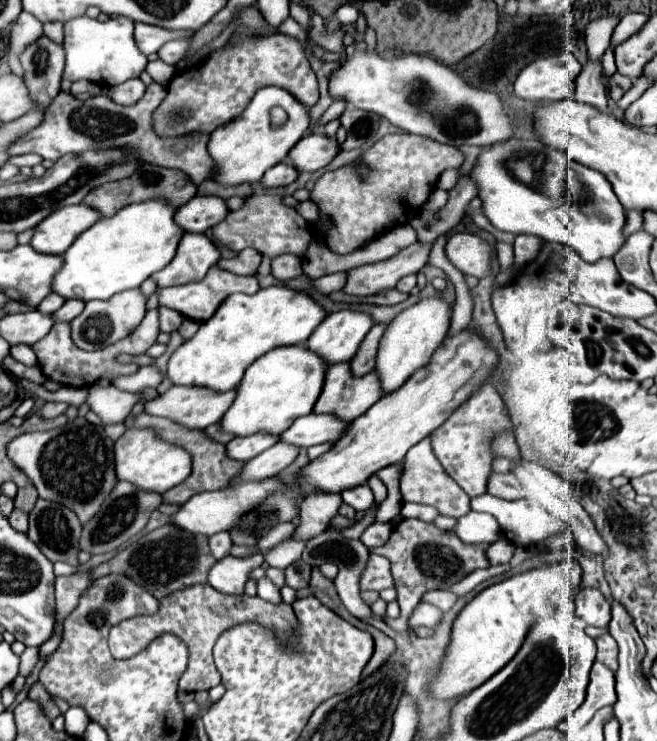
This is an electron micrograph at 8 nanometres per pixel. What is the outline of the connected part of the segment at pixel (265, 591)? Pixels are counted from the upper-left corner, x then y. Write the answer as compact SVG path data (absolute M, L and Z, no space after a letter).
M260 578L258 580L258 596L262 600L266 600L266 602L272 602L272 604L280 604L282 602L280 590L268 578Z

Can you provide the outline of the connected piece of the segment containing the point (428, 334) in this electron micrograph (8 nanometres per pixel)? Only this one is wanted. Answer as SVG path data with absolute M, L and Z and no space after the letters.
M442 296L422 298L414 306L402 310L386 328L376 358L376 372L386 394L400 388L420 366L428 364L434 350L442 344L450 328L450 304Z

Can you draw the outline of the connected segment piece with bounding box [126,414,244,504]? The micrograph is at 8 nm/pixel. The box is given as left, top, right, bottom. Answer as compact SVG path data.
M140 414L138 418L126 418L126 426L128 428L152 428L156 430L164 440L168 442L176 442L180 446L184 446L190 456L192 456L192 474L178 486L174 486L170 492L164 492L162 494L162 500L166 504L184 504L190 496L198 494L198 492L206 492L206 490L222 490L226 488L226 484L230 484L244 468L244 462L238 462L238 460L232 460L228 458L226 454L226 448L224 444L220 442L214 442L212 438L206 436L204 430L190 430L182 424L176 424L168 418L158 418L158 416L146 416L146 414Z

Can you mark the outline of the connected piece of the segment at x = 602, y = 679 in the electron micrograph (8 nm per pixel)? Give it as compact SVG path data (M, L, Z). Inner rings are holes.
M596 662L590 672L590 684L586 692L584 704L574 712L574 718L580 724L586 724L592 720L596 710L602 706L616 702L616 690L614 690L614 672L606 668L602 662Z

